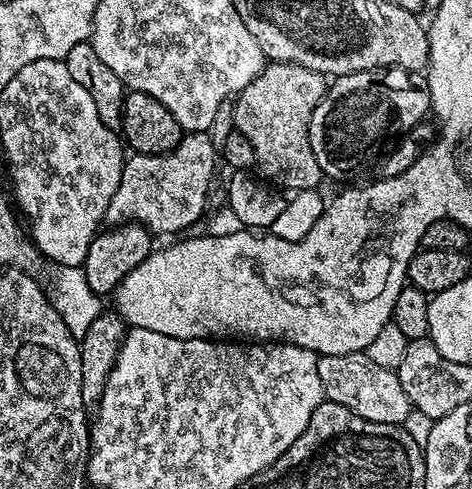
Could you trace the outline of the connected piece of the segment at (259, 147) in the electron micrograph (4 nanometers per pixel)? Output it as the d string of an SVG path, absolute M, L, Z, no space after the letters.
M271 61L262 67L252 84L248 84L236 95L233 101L234 129L248 139L248 144L252 144L256 170L259 170L257 173L267 183L286 192L318 190L321 187L324 175L312 152L310 121L312 112L316 112L316 104L320 104L320 100L326 95L327 85L328 78L325 74L317 74L314 70L297 66L295 62Z

